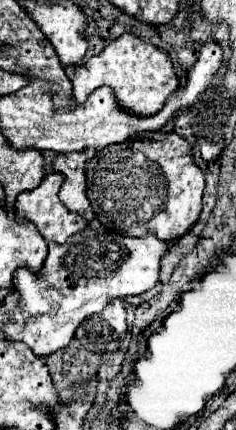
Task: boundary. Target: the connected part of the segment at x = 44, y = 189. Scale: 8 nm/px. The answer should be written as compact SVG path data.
M56 172L52 174L46 174L42 184L30 192L22 192L18 198L16 198L16 220L28 220L32 222L38 232L44 236L46 242L56 242L56 244L64 244L72 234L76 232L82 232L86 228L86 220L78 214L72 214L66 210L66 206L60 202L58 198L58 192L60 192L60 186L62 186L62 180L64 176L58 176Z

